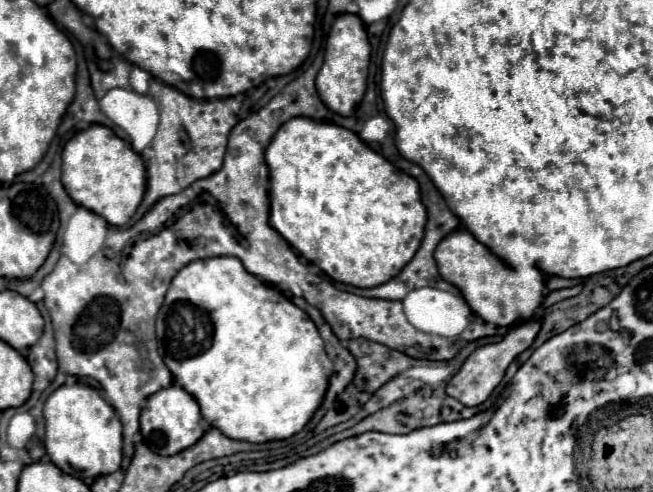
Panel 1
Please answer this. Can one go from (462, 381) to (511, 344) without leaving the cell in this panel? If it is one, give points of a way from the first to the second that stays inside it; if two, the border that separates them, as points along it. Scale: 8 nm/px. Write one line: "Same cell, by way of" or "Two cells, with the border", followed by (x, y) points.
Same cell, by way of (484, 359)

